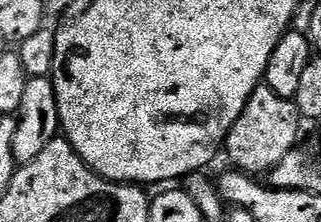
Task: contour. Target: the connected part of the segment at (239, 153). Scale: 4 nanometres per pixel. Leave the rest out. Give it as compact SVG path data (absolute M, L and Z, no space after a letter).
M262 83L247 99L247 107L235 119L231 131L223 146L224 156L229 156L228 163L234 170L240 170L248 175L267 175L292 149L297 148L303 126L303 118L296 104L288 97L275 95L269 86Z

